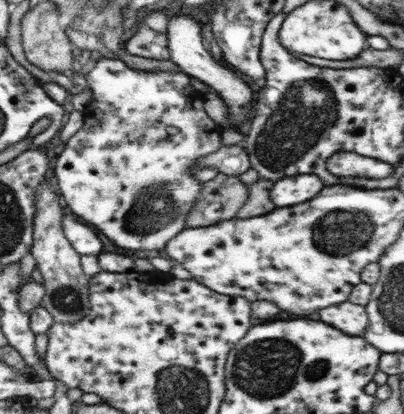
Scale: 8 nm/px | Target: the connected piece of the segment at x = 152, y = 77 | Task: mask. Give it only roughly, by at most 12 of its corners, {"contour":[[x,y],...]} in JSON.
{"contour":[[101,57],[52,175],[113,246],[165,249],[222,147],[178,71]]}

